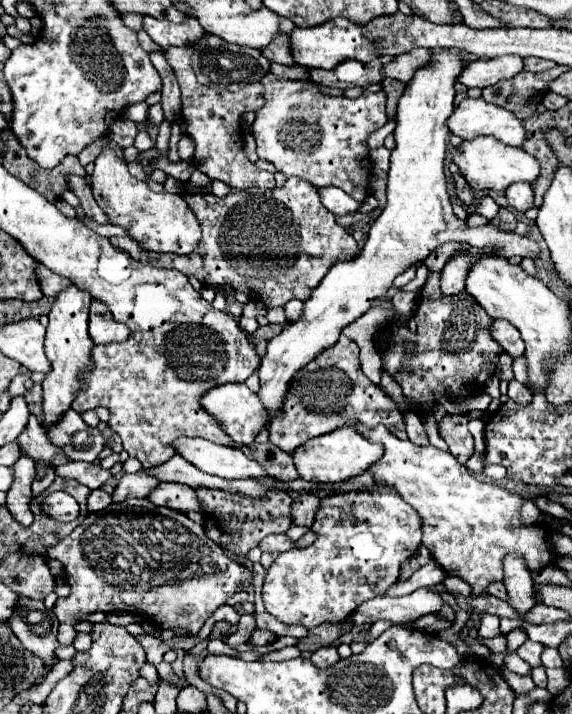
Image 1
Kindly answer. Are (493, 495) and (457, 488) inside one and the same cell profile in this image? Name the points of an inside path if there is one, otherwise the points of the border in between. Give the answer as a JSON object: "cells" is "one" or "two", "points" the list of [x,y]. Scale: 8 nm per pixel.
{"cells":"one","points":[[475,493]]}

